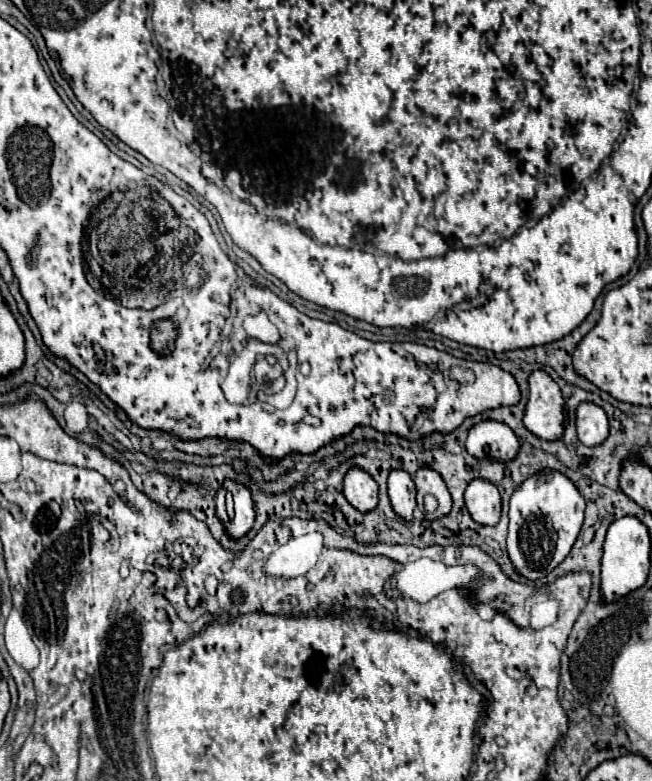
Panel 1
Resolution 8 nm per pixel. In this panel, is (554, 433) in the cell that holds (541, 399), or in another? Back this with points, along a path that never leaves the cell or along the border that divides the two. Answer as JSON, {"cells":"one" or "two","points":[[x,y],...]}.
{"cells":"one","points":[[552,413]]}

